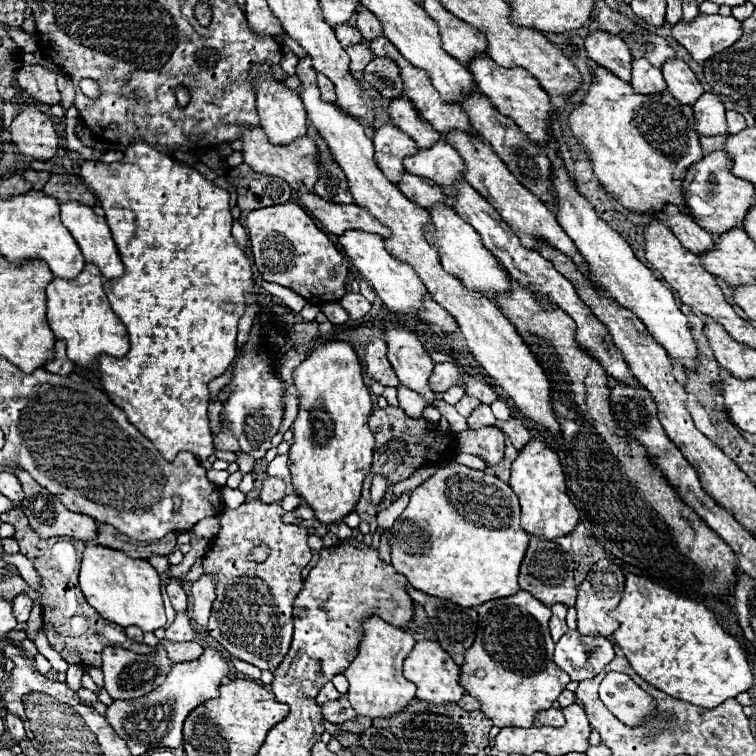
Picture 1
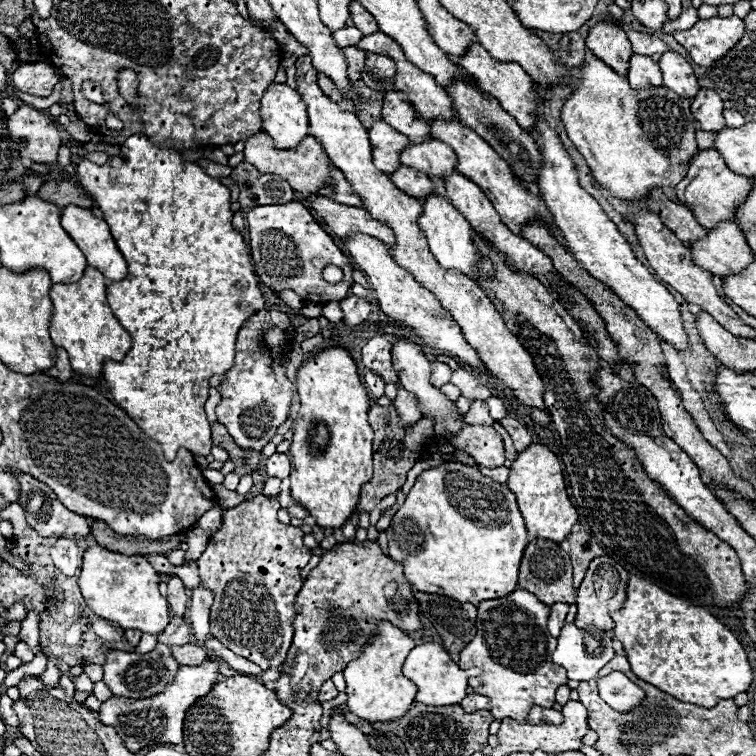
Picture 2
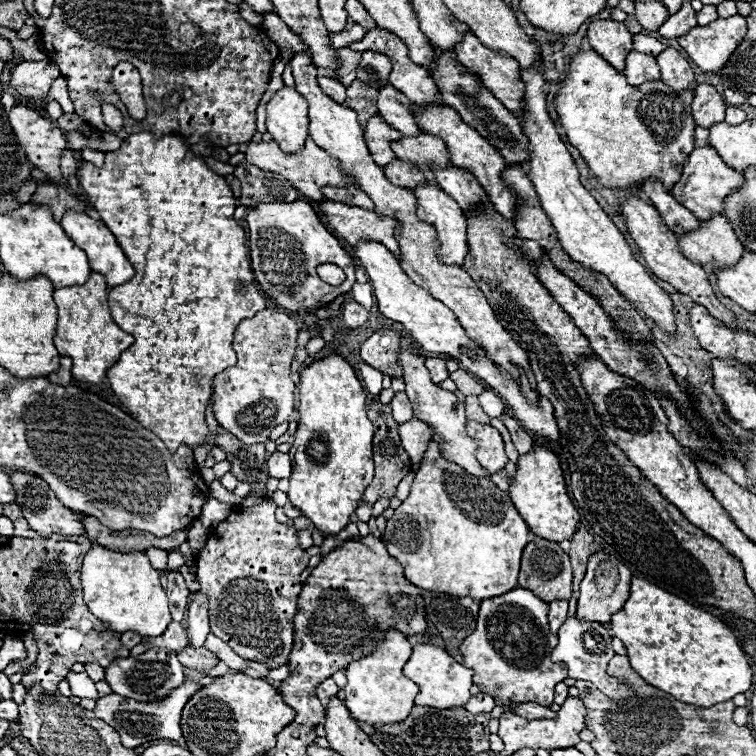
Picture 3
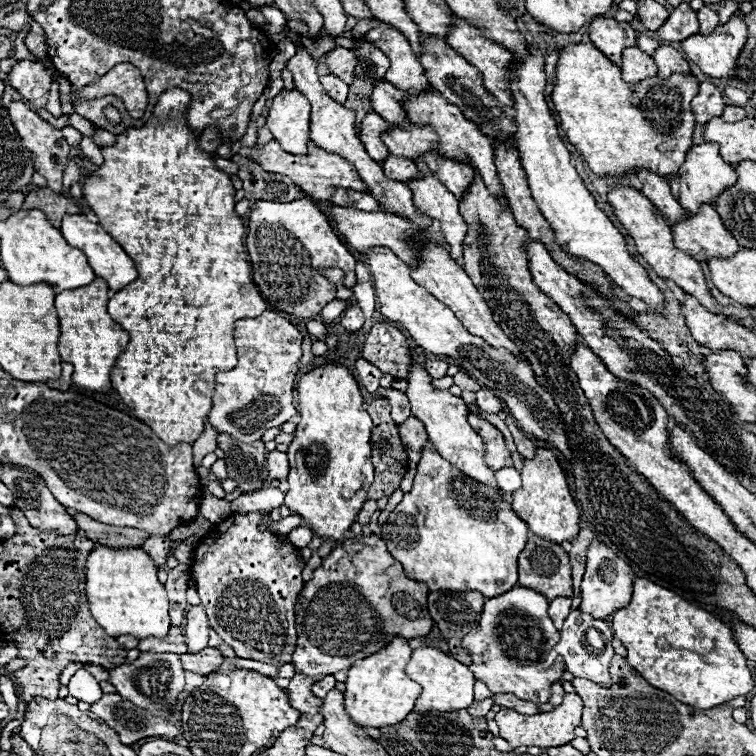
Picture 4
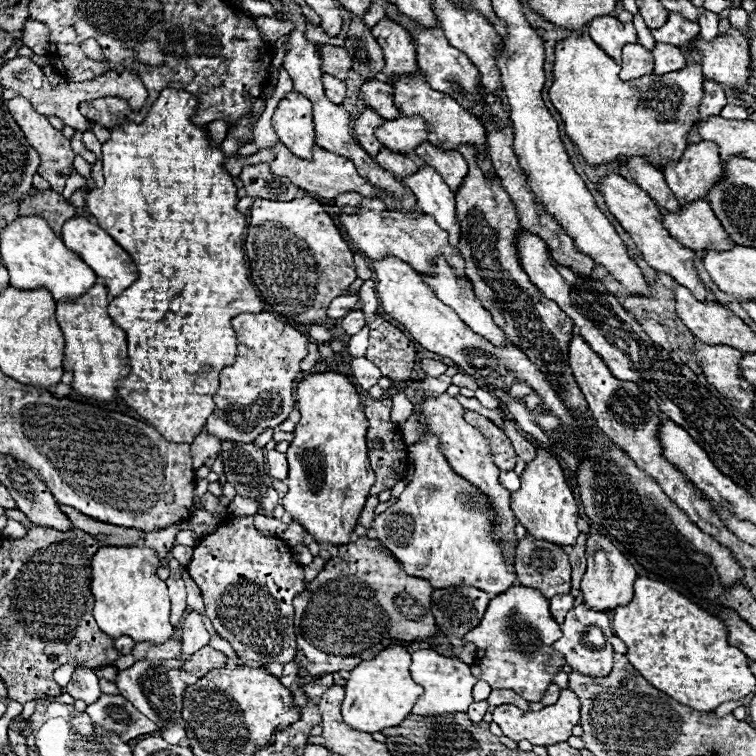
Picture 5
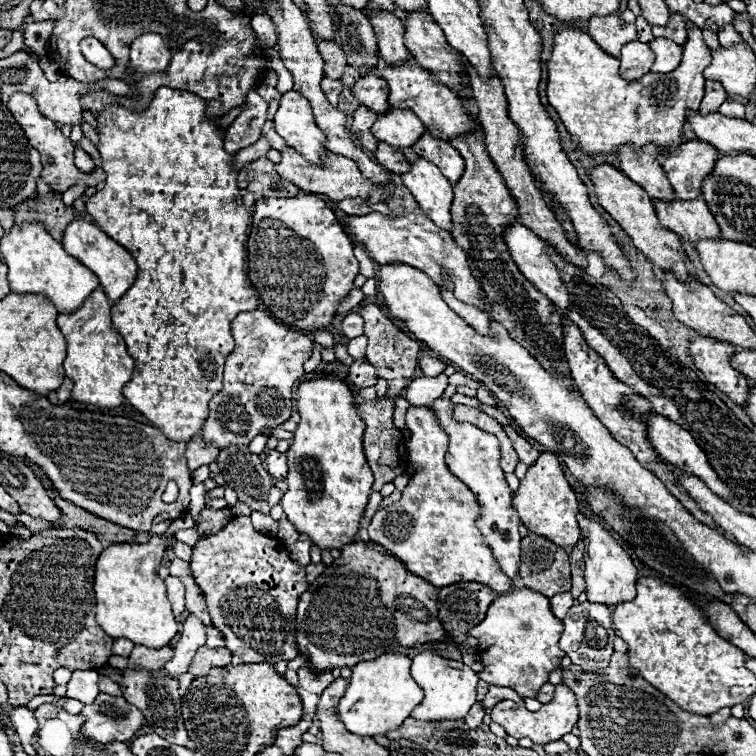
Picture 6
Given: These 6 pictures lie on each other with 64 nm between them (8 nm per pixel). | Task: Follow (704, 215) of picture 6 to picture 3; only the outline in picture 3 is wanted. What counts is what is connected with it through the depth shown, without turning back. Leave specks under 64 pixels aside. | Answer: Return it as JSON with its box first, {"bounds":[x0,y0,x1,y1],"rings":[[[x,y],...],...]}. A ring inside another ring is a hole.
{"bounds":[678,216,746,270],"rings":[[[714,216],[706,222],[700,222],[698,230],[682,234],[678,244],[690,262],[714,266],[712,270],[734,266],[746,252],[732,224],[724,216]]]}

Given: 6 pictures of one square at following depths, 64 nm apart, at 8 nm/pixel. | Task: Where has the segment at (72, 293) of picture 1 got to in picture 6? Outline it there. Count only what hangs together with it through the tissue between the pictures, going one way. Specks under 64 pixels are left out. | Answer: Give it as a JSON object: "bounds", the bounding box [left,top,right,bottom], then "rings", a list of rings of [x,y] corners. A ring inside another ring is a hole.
{"bounds":[56,286,134,408],"rings":[[[98,286],[82,306],[70,314],[62,312],[56,318],[58,328],[66,336],[68,342],[68,354],[64,360],[64,370],[66,376],[72,378],[74,388],[72,388],[72,400],[84,402],[84,404],[94,404],[94,406],[104,406],[104,408],[116,408],[124,404],[122,398],[122,386],[128,382],[134,370],[134,360],[126,352],[124,338],[112,328],[110,322],[110,302]]]}

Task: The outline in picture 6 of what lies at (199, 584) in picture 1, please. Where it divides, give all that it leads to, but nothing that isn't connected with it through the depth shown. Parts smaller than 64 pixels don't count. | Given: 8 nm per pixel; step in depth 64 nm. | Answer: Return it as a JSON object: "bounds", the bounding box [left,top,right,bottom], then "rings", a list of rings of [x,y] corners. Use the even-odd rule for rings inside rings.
{"bounds":[166,614,206,680],"rings":[[[190,614],[190,616],[182,622],[180,640],[178,640],[178,644],[174,646],[174,658],[166,664],[168,674],[178,680],[178,676],[188,670],[190,660],[194,658],[194,652],[196,652],[202,644],[206,644],[204,624],[200,622],[198,616]]]}

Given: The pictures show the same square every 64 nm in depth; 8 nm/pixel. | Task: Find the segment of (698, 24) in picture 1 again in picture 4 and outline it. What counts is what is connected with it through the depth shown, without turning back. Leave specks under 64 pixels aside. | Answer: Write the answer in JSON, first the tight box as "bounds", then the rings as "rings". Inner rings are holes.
{"bounds":[680,16,746,80],"rings":[[[732,16],[710,34],[692,34],[680,42],[686,56],[708,76],[730,80],[736,58],[746,42],[746,22]]]}

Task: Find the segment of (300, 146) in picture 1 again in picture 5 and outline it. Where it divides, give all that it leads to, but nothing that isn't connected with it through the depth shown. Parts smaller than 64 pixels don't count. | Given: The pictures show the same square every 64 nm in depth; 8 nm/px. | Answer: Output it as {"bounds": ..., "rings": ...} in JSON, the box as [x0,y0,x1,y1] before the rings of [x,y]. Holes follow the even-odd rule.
{"bounds":[268,144,380,200],"rings":[[[274,144],[274,146],[270,146],[270,150],[274,152],[274,160],[268,162],[270,170],[274,174],[282,174],[282,176],[290,178],[298,188],[310,192],[316,198],[334,200],[342,192],[358,192],[358,194],[362,194],[366,198],[374,198],[374,196],[380,194],[380,190],[376,190],[376,186],[370,186],[370,182],[366,182],[364,178],[360,178],[356,174],[354,164],[344,156],[326,152],[326,150],[318,148],[318,146],[314,146],[314,158],[312,160],[302,160],[302,158],[290,154],[290,150],[286,150],[286,146],[282,146],[282,144]]]}

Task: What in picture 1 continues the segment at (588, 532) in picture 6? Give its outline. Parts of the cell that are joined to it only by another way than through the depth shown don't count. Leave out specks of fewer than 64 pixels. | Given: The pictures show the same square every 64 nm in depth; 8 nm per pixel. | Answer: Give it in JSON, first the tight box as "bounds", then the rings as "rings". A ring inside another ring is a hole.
{"bounds":[576,560,624,636],"rings":[[[600,560],[590,568],[584,582],[578,586],[576,610],[578,610],[578,632],[580,634],[610,636],[616,632],[620,622],[610,618],[608,612],[612,612],[614,606],[618,606],[618,602],[622,598],[622,586],[624,586],[624,574],[616,564],[612,564],[608,560]]]}

